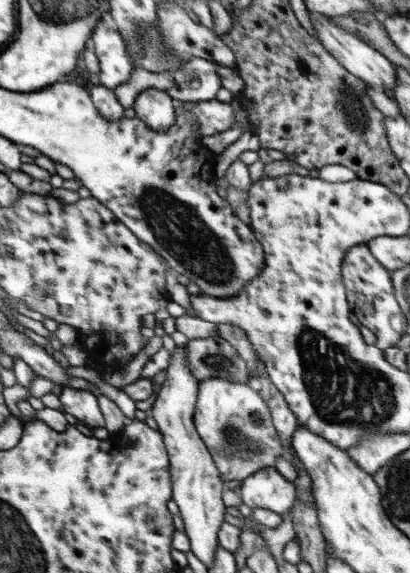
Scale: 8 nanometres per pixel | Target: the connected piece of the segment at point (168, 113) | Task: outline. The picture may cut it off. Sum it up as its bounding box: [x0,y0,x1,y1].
[133,88,175,133]

